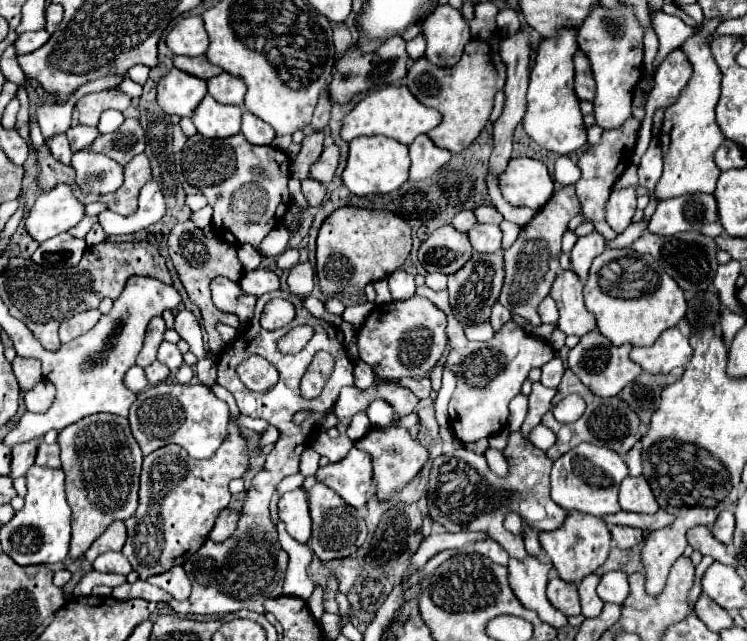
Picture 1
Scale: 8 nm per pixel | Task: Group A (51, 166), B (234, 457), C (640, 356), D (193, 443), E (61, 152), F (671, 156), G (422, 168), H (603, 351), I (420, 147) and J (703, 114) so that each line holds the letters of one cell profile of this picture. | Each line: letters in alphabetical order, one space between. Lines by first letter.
A
B
C
D
E
F J
G I
H

